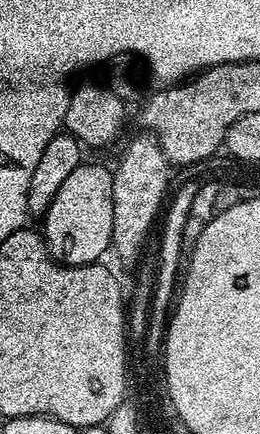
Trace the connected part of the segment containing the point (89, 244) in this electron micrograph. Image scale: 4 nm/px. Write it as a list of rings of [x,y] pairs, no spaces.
[[[82,163],[58,187],[58,195],[50,203],[48,212],[42,218],[42,236],[48,246],[48,252],[57,261],[65,265],[90,265],[101,260],[104,252],[109,252],[114,231],[114,195],[112,194],[113,170],[104,165]]]

